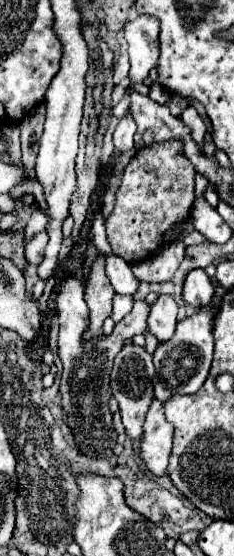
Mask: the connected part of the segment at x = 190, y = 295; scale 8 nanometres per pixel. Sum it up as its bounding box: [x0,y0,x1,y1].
[182,269,214,307]

